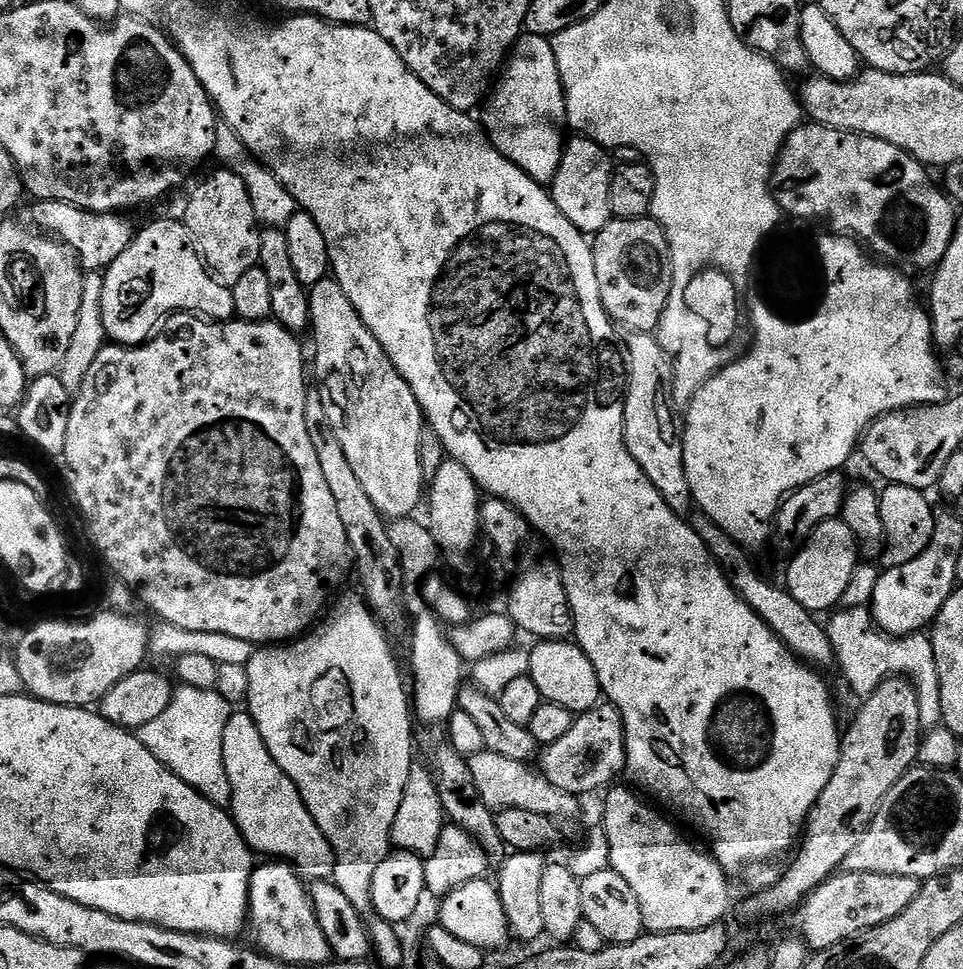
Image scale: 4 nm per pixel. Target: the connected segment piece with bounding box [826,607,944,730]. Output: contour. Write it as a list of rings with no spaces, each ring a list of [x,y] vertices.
[[[867,607],[845,608],[837,611],[832,618],[832,621],[827,621],[826,627],[836,655],[834,664],[837,669],[840,667],[845,682],[857,692],[857,697],[870,695],[883,680],[903,676],[910,678],[916,685],[916,693],[920,699],[921,729],[937,727],[943,721],[938,662],[934,658],[934,646],[927,635],[888,636],[877,626]]]

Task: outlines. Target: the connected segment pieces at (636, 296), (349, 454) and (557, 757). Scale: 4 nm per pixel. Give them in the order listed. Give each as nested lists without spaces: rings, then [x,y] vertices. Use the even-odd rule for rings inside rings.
[[[614,218],[601,232],[595,233],[591,246],[594,254],[594,274],[598,274],[598,290],[602,306],[608,311],[609,316],[617,325],[625,324],[625,329],[633,332],[655,333],[659,329],[660,319],[672,289],[672,250],[668,247],[668,240],[659,224],[652,218],[643,220]]]
[[[325,278],[311,285],[308,288],[308,301],[312,315],[310,332],[316,335],[316,376],[326,397],[324,405],[326,414],[330,414],[334,434],[338,434],[338,442],[342,442],[342,450],[346,450],[346,458],[358,482],[362,482],[366,494],[370,494],[370,502],[374,502],[377,510],[385,518],[411,517],[419,504],[421,507],[426,492],[424,471],[418,458],[418,446],[426,421],[424,413],[420,411],[418,398],[414,390],[410,390],[406,378],[398,374],[378,338],[370,334],[366,322],[362,322],[358,310],[354,310],[350,298],[346,298],[346,293],[335,278]]]
[[[607,702],[579,713],[572,721],[572,729],[560,741],[547,745],[539,753],[539,760],[538,768],[542,775],[560,790],[566,790],[566,794],[584,798],[587,792],[596,792],[604,787],[607,789],[613,783],[611,780],[628,767],[622,714]]]

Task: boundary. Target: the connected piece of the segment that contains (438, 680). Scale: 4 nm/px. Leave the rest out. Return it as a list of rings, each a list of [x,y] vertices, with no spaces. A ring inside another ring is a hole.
[[[424,610],[417,620],[411,625],[412,632],[412,680],[410,682],[416,686],[414,688],[414,716],[421,725],[424,726],[444,726],[453,712],[457,711],[460,699],[460,685],[465,683],[466,668],[462,663],[458,650],[448,640],[448,632],[439,616],[431,611]]]

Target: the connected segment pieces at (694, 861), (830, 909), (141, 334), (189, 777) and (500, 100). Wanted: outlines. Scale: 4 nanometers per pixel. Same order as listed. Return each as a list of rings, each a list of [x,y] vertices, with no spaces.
[[[631,787],[615,788],[607,793],[609,796],[604,800],[602,819],[610,844],[609,862],[612,871],[622,874],[622,878],[630,882],[630,890],[638,894],[638,906],[642,906],[645,929],[649,932],[681,932],[702,930],[721,923],[732,904],[732,888],[728,885],[729,873],[724,871],[711,851],[704,849],[703,852],[702,849],[695,848],[662,813],[655,812],[643,795],[637,794]]]
[[[841,870],[804,899],[796,909],[796,928],[813,953],[846,944],[866,930],[874,930],[892,918],[898,918],[920,893],[921,880],[898,874],[849,872]]]
[[[179,219],[156,220],[153,224],[146,225],[145,228],[141,227],[136,237],[130,242],[130,246],[126,246],[122,254],[118,254],[116,261],[107,268],[103,275],[102,322],[105,323],[107,339],[117,344],[129,346],[142,344],[161,327],[165,318],[185,310],[191,310],[213,322],[223,322],[236,316],[231,287],[220,283],[208,271],[208,265],[200,257],[196,247],[192,245],[192,236],[188,228]]]
[[[177,687],[172,694],[170,706],[146,722],[138,730],[142,746],[158,758],[182,782],[186,782],[198,794],[202,794],[210,802],[221,806],[232,803],[230,778],[226,774],[226,762],[222,758],[222,734],[226,730],[226,722],[230,722],[233,705],[215,690],[198,690],[197,688]]]
[[[521,35],[483,105],[483,112],[482,127],[488,133],[488,141],[507,160],[514,162],[514,166],[518,166],[526,175],[534,178],[534,182],[545,186],[551,185],[552,179],[558,174],[558,166],[562,162],[566,143],[566,136],[556,129],[555,120],[563,121],[566,113],[564,111],[564,83],[560,80],[558,62],[554,58],[554,50],[549,37]]]

